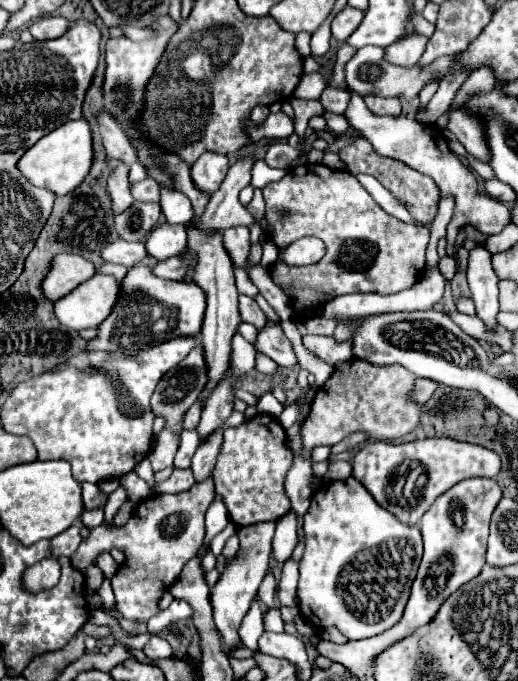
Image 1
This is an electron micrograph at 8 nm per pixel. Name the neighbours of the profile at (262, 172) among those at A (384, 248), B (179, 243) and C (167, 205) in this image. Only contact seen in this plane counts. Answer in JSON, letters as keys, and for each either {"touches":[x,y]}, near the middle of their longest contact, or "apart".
{"A":{"touches":[276,180]},"B":"apart","C":"apart"}

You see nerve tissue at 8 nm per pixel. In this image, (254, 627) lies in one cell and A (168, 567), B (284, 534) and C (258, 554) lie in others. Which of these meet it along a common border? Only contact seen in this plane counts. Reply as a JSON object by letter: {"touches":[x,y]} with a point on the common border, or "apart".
{"A":"apart","B":"apart","C":{"touches":[242,620]}}

